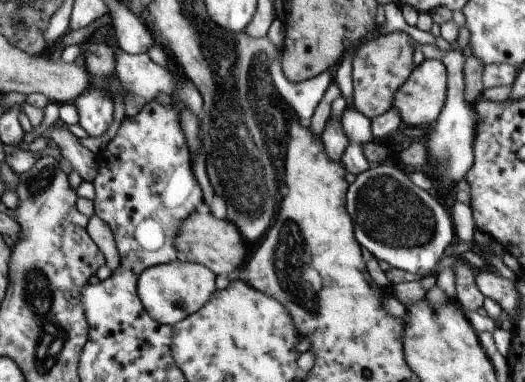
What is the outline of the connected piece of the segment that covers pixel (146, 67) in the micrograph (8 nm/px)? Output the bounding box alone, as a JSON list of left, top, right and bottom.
[114,48,202,118]

